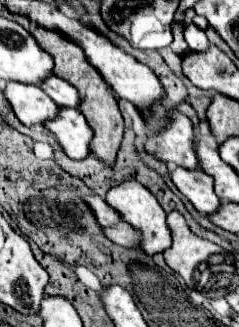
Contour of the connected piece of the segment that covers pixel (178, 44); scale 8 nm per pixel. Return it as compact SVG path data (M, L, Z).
M174 21L172 23L172 31L173 31L174 40L170 45L171 49L173 50L174 53L182 57L184 56L184 54L187 54L190 51L183 37L183 27L181 24Z

